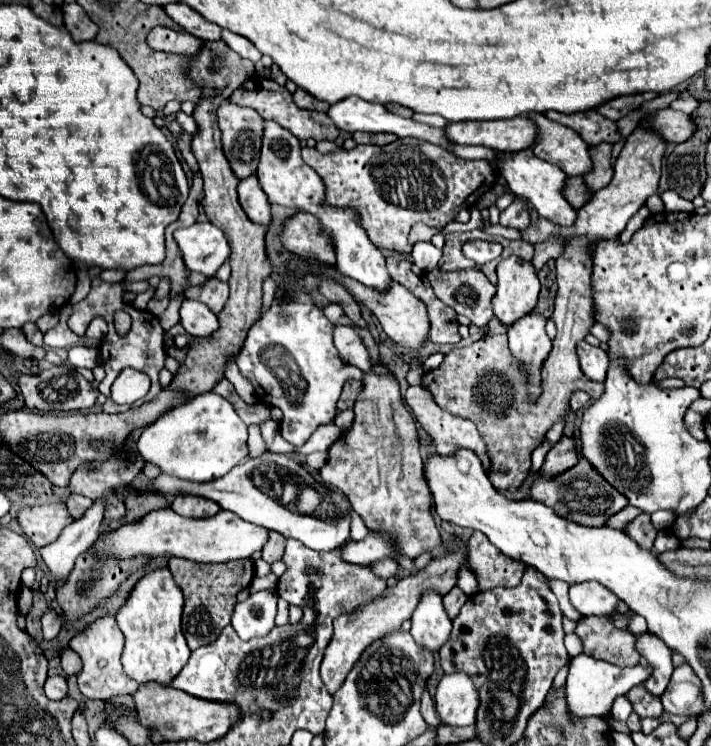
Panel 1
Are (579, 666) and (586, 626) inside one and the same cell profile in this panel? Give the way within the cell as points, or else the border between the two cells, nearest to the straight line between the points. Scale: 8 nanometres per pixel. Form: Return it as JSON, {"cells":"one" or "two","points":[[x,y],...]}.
{"cells":"two","points":[[583,653],[607,661],[611,664],[617,664],[617,666],[634,666],[640,664]]}

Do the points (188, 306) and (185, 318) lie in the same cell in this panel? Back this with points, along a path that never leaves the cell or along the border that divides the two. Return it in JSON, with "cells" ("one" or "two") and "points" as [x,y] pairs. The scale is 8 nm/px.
{"cells":"one","points":[[188,312]]}

